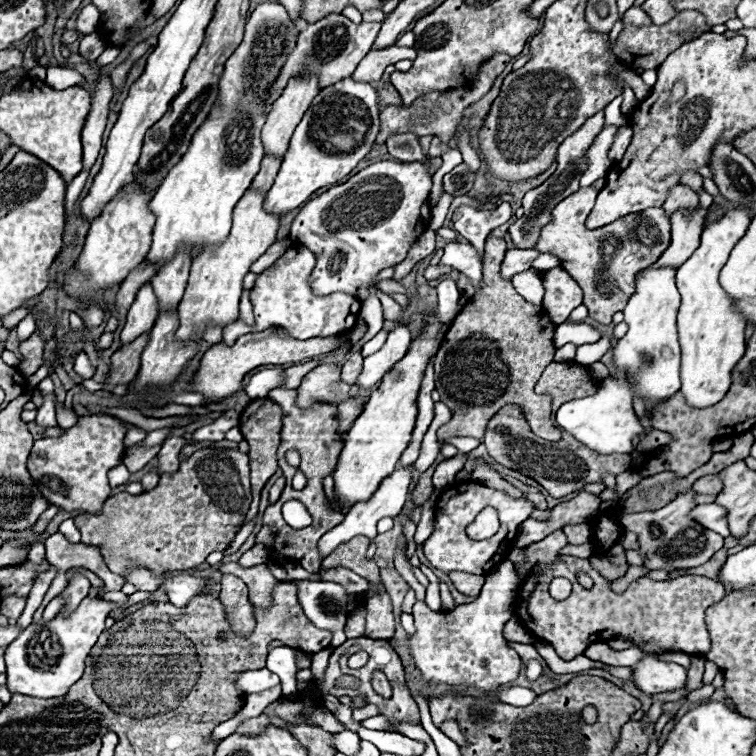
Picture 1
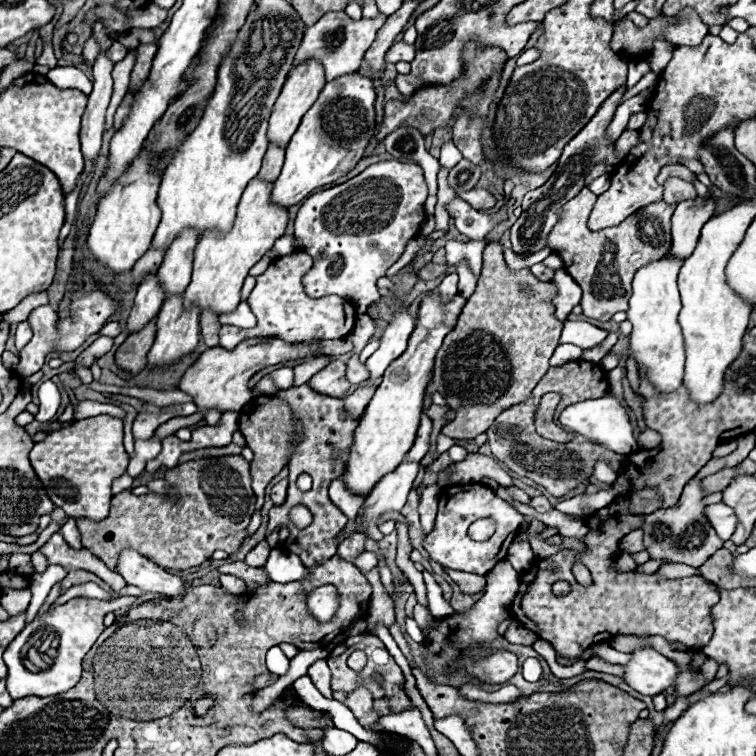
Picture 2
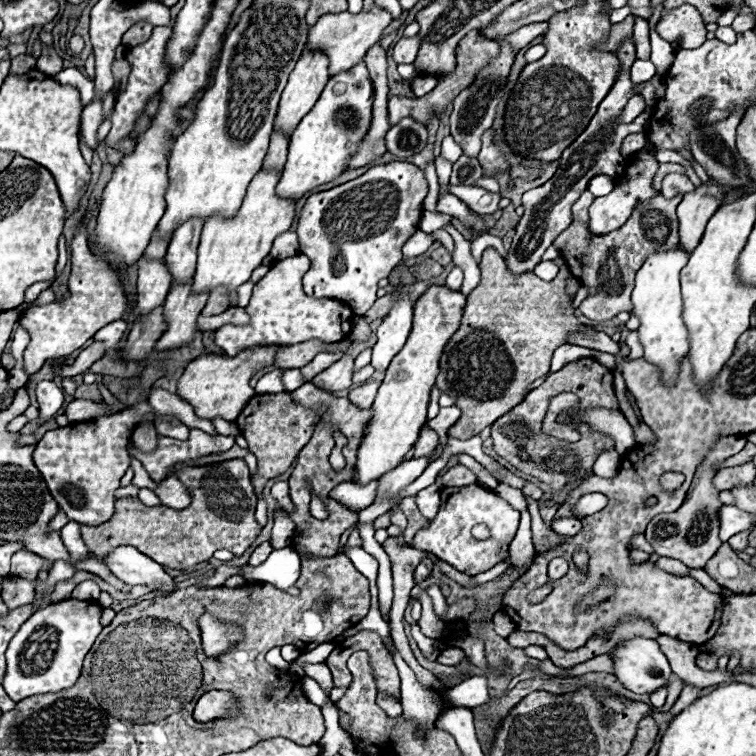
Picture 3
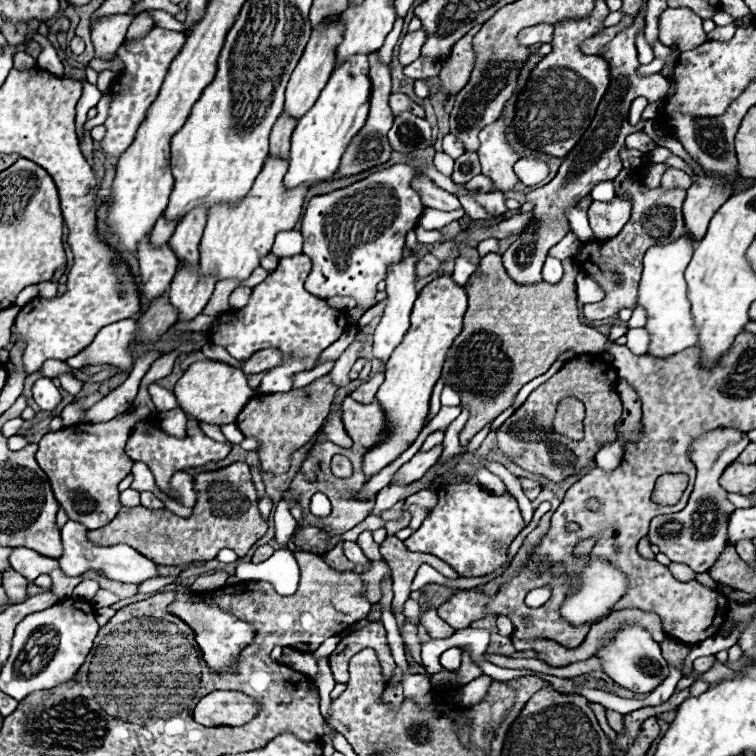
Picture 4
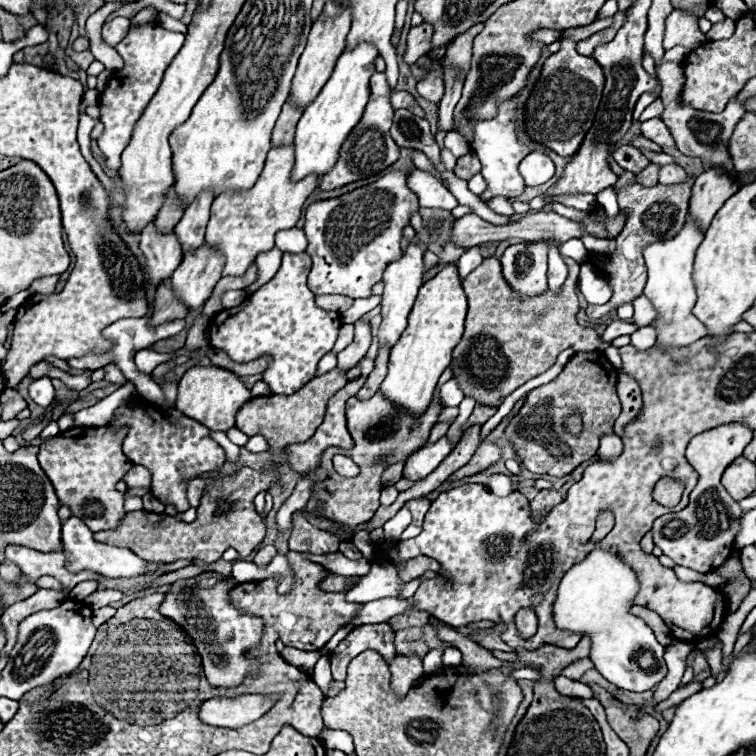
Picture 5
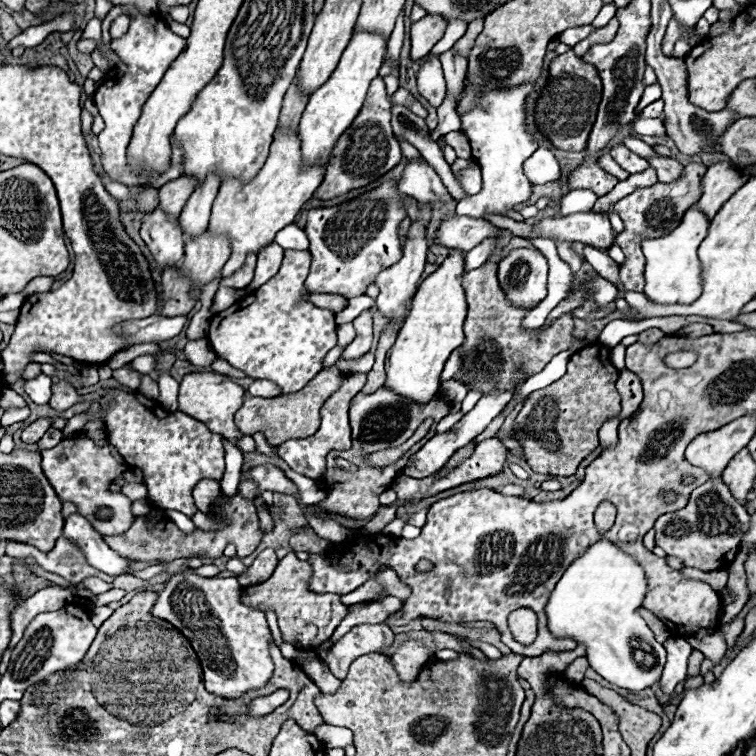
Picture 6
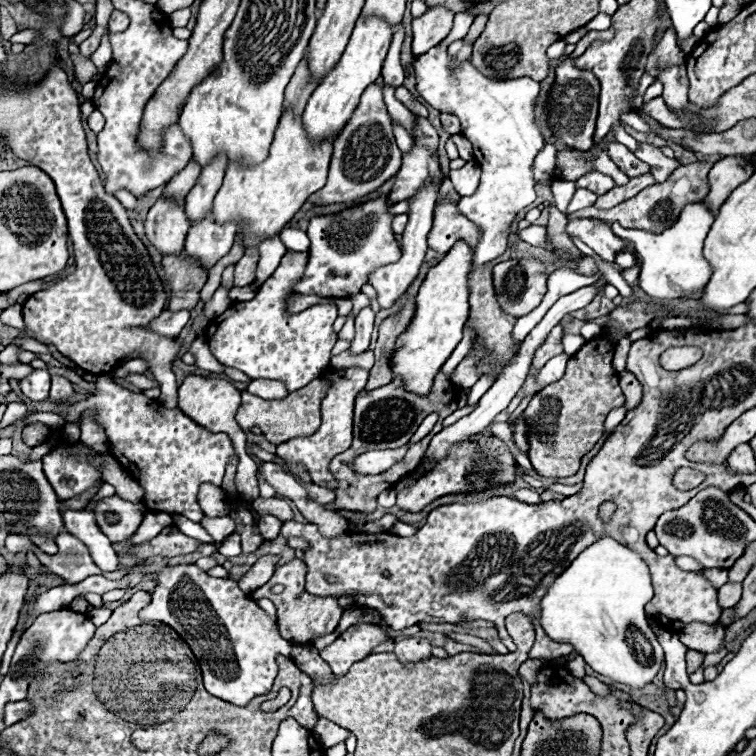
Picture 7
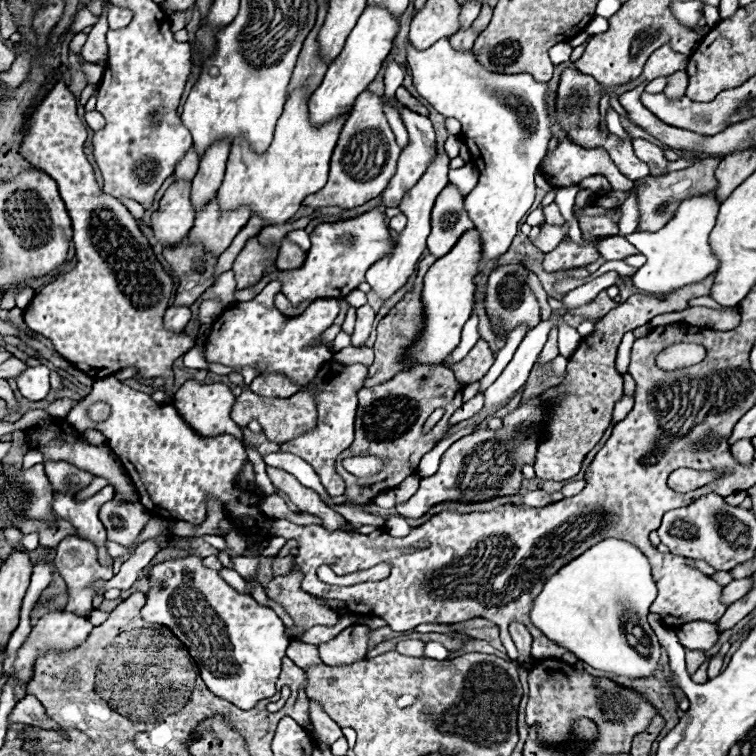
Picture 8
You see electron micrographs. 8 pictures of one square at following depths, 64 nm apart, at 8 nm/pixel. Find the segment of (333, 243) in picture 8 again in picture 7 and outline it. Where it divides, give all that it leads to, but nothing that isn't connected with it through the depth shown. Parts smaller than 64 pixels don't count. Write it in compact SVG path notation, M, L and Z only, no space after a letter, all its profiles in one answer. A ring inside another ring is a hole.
M382 194L374 200L360 202L356 206L350 206L338 214L326 214L326 216L314 216L308 224L308 238L310 238L310 250L308 250L308 266L302 276L302 280L294 286L296 294L324 294L334 298L350 298L354 294L360 294L362 286L368 284L368 274L392 264L400 258L400 246L392 232L392 220L394 214L390 214L390 198L388 194ZM254 283L245 287L233 287L229 291L229 297L233 301L238 301L238 302L248 301L254 298L256 292L258 292L260 287L261 284L260 286L254 286Z

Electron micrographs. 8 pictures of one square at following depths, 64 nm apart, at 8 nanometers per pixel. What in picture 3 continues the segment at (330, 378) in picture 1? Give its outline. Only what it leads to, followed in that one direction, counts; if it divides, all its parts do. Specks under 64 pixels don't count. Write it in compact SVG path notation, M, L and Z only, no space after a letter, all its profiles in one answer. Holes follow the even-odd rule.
M344 354L344 358L340 358L338 362L334 362L330 368L326 368L324 372L320 372L312 384L328 390L328 392L340 392L350 388L352 384L352 366L354 366L354 358Z

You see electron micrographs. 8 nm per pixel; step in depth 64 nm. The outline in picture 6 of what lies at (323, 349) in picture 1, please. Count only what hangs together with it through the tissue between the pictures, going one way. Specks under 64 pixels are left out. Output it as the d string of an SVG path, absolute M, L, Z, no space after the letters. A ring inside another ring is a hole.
M190 372L180 382L180 396L178 396L178 410L204 422L212 432L222 434L232 444L236 444L236 438L242 436L238 426L234 424L234 410L242 406L246 396L246 390L232 382L230 376L218 374L218 372Z

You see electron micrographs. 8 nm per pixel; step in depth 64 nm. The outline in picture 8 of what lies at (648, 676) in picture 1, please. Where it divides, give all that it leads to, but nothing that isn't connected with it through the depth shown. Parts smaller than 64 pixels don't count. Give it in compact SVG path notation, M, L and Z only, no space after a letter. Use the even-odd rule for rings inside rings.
M606 538L582 552L546 582L542 594L534 600L530 620L552 642L568 648L578 660L584 660L596 670L630 680L650 678L660 662L660 644L646 620L654 598L656 586L646 556L624 540ZM628 622L634 622L642 630L636 646L628 642Z

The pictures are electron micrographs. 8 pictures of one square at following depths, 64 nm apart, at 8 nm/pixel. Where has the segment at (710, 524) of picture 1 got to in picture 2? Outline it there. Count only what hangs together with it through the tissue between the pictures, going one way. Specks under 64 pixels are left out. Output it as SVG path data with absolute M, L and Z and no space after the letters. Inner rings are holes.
M722 502L710 504L710 506L706 506L704 516L722 540L728 540L732 536L734 526L736 526L736 516L734 516L734 510L730 510L730 506L726 506Z

